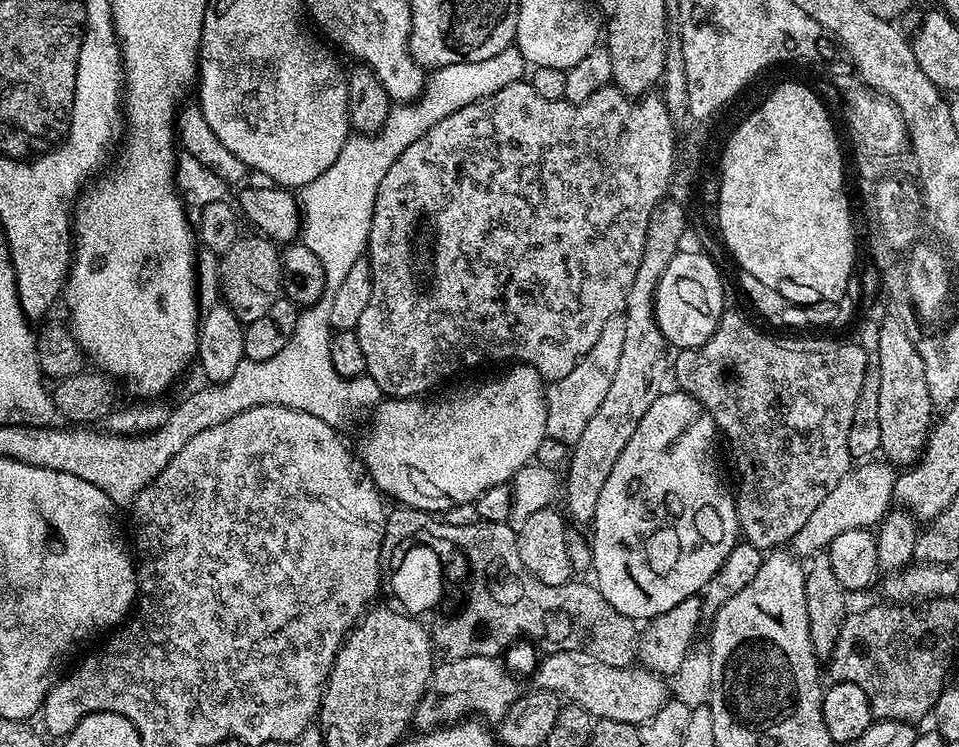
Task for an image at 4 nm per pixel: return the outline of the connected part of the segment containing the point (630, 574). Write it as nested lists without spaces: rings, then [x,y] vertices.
[[[665,390],[656,399],[654,406],[646,410],[642,422],[638,422],[638,430],[634,430],[630,442],[626,442],[626,450],[618,454],[618,462],[614,462],[614,468],[606,478],[606,486],[602,486],[602,494],[598,497],[598,510],[594,510],[594,518],[590,525],[591,571],[596,572],[594,583],[599,588],[602,598],[606,598],[606,602],[610,602],[610,606],[614,606],[618,614],[626,614],[631,620],[637,622],[647,622],[653,620],[658,614],[666,614],[666,610],[674,610],[678,602],[703,592],[707,582],[713,578],[727,555],[738,543],[740,524],[736,520],[736,498],[720,477],[720,468],[716,465],[716,440],[718,441],[718,429],[714,418],[690,393]]]

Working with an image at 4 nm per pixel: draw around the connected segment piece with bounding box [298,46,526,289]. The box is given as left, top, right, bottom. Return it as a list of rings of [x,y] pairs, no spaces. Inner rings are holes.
[[[516,47],[486,58],[486,62],[458,62],[454,66],[442,66],[431,73],[426,87],[415,102],[400,102],[389,107],[388,115],[380,126],[378,134],[352,134],[342,146],[334,166],[314,182],[310,182],[299,193],[298,201],[302,213],[302,242],[322,262],[329,289],[342,286],[346,273],[354,262],[360,260],[368,247],[370,222],[374,210],[374,198],[386,170],[394,166],[398,154],[410,142],[418,142],[426,130],[430,130],[442,118],[470,106],[508,84],[523,81],[526,76],[526,61]]]

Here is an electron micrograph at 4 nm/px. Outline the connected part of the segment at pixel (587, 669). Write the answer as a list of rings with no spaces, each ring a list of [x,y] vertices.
[[[558,651],[545,655],[533,671],[533,684],[558,693],[569,703],[578,705],[596,720],[613,720],[639,726],[652,718],[664,705],[665,677],[657,676],[642,666],[606,666],[588,657],[585,651]]]

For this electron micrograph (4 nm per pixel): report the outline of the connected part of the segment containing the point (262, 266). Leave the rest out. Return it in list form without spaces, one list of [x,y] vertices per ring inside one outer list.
[[[253,234],[241,235],[239,240],[234,242],[234,246],[230,246],[230,250],[226,250],[226,254],[219,257],[220,266],[220,295],[223,303],[234,312],[243,325],[255,322],[257,318],[262,318],[262,314],[266,314],[266,310],[270,310],[270,306],[274,306],[276,300],[281,299],[282,285],[280,282],[280,253],[281,249],[265,235]]]

